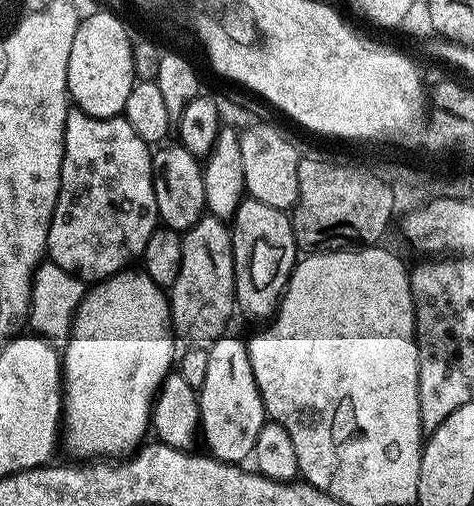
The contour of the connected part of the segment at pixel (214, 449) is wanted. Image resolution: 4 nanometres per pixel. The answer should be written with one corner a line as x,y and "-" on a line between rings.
223,337
209,344
206,351
208,369
204,373
204,385
198,391
198,408
202,414
201,438
206,439
209,454
222,463
242,465
254,454
256,437
267,423
266,407
252,373
252,361
248,349
240,338

